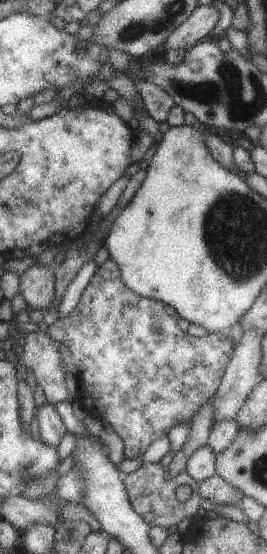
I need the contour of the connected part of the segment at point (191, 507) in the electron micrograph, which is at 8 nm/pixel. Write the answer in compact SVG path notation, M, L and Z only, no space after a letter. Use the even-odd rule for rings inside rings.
M156 462L155 464L142 464L138 469L128 473L123 480L130 503L136 513L147 521L151 526L159 525L160 527L169 528L178 525L185 517L195 518L199 511L201 495L198 491L198 482L192 479L184 470L171 480L165 478L167 468L162 467ZM180 485L189 485L192 488L192 494L186 501L182 502L176 498L176 489Z

